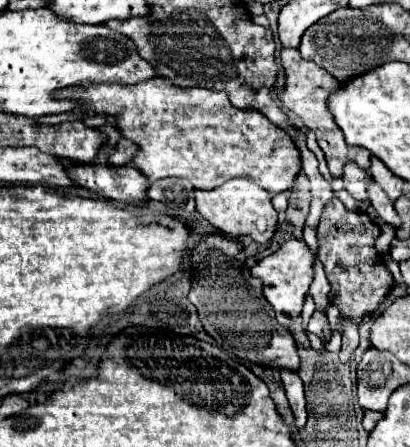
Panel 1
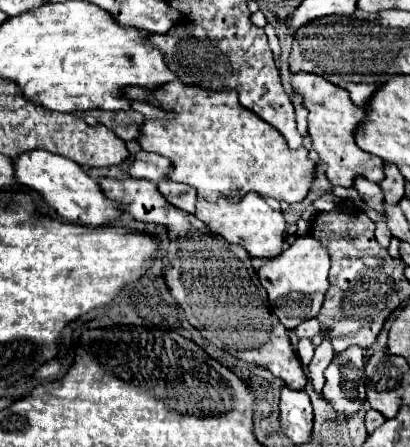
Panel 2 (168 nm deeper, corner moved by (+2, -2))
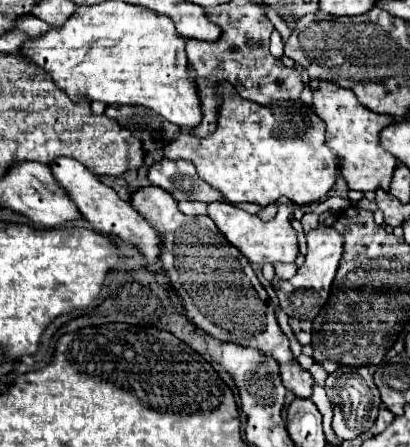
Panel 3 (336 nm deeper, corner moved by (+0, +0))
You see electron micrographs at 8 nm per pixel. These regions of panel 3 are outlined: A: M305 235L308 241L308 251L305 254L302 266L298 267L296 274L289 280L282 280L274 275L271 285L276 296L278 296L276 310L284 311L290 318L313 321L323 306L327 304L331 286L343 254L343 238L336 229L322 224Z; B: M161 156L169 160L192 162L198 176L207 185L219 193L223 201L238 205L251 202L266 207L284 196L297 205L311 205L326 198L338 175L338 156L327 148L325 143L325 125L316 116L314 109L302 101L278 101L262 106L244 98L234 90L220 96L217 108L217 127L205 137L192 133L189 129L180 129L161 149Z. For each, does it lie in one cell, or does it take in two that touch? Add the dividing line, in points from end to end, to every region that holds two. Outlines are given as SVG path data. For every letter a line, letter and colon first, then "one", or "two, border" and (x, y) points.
A: one
B: one

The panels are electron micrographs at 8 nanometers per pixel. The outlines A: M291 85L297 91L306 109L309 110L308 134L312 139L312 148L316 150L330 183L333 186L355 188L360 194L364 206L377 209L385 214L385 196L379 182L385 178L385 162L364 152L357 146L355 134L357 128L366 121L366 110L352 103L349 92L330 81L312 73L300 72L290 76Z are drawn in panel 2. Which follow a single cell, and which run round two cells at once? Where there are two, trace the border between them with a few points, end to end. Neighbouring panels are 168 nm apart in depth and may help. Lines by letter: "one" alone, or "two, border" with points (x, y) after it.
A: two, border (378, 183), (360, 176), (353, 183), (353, 187)

